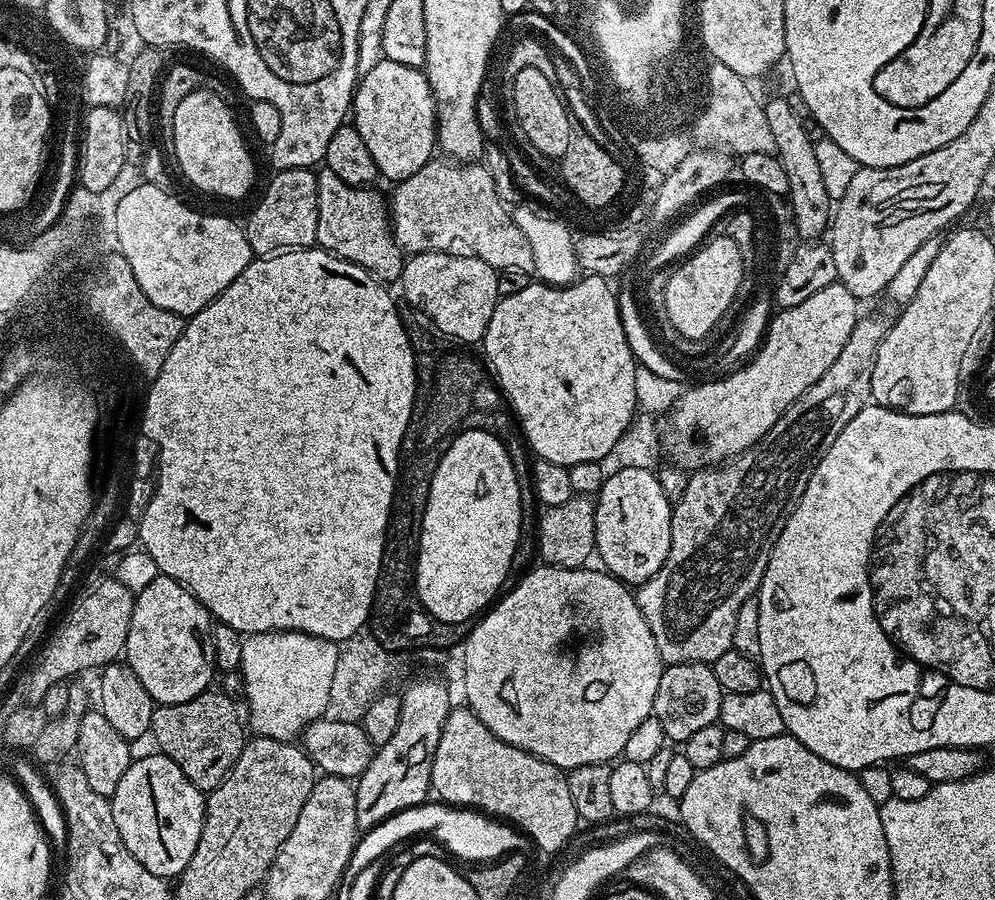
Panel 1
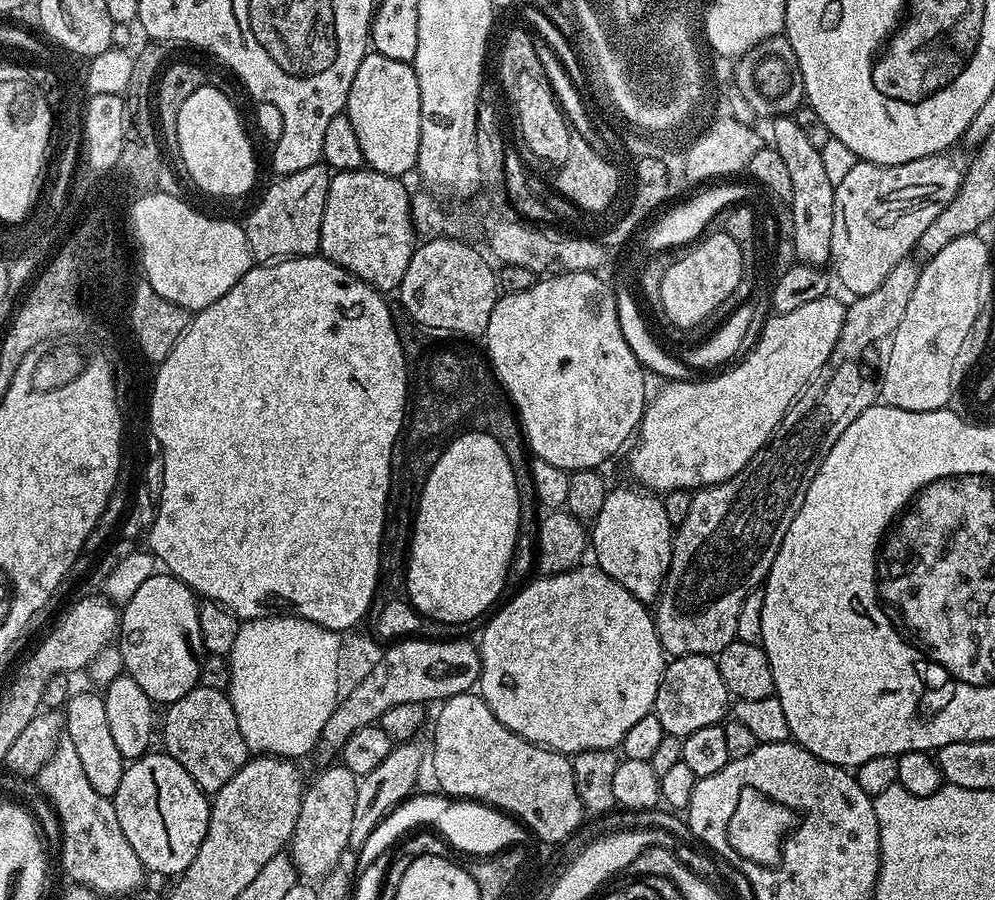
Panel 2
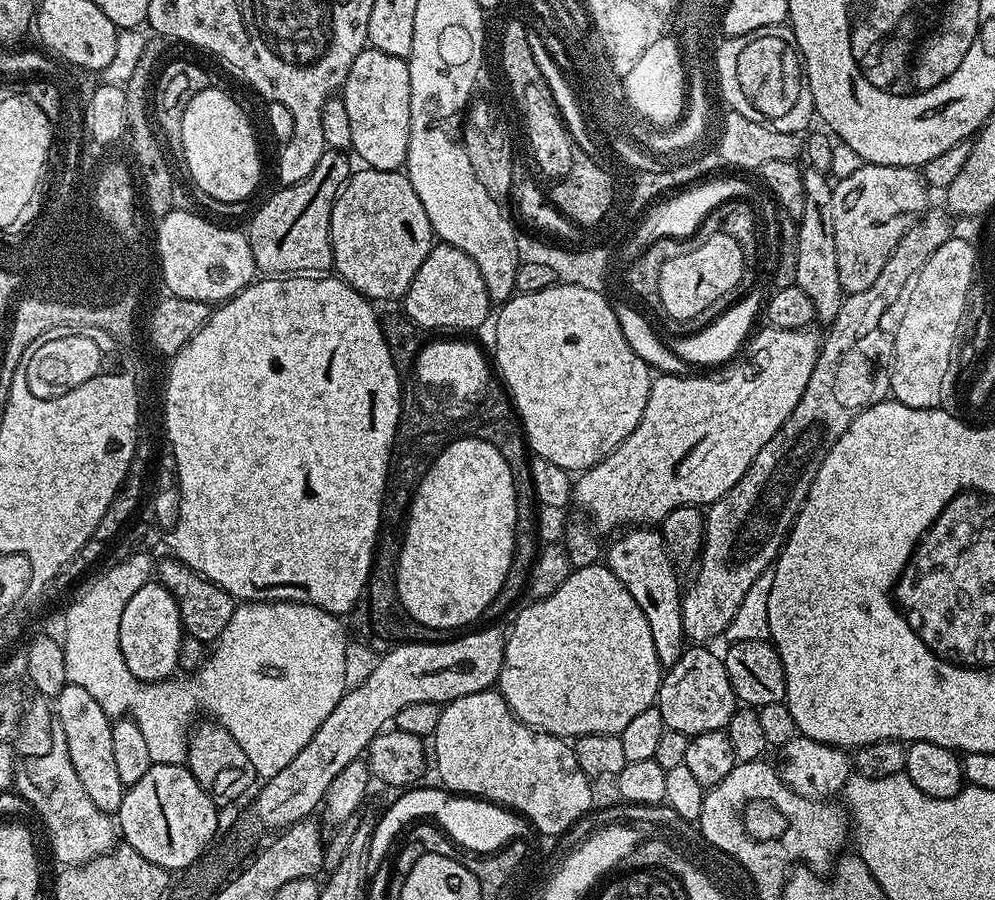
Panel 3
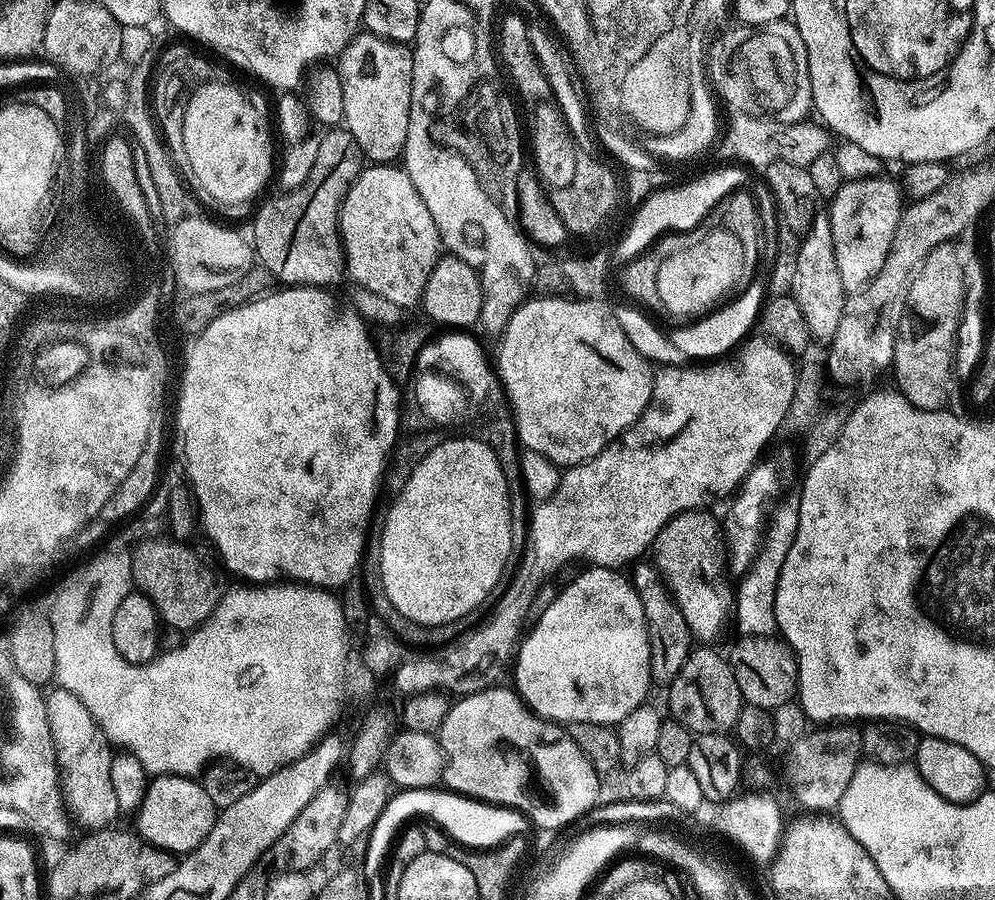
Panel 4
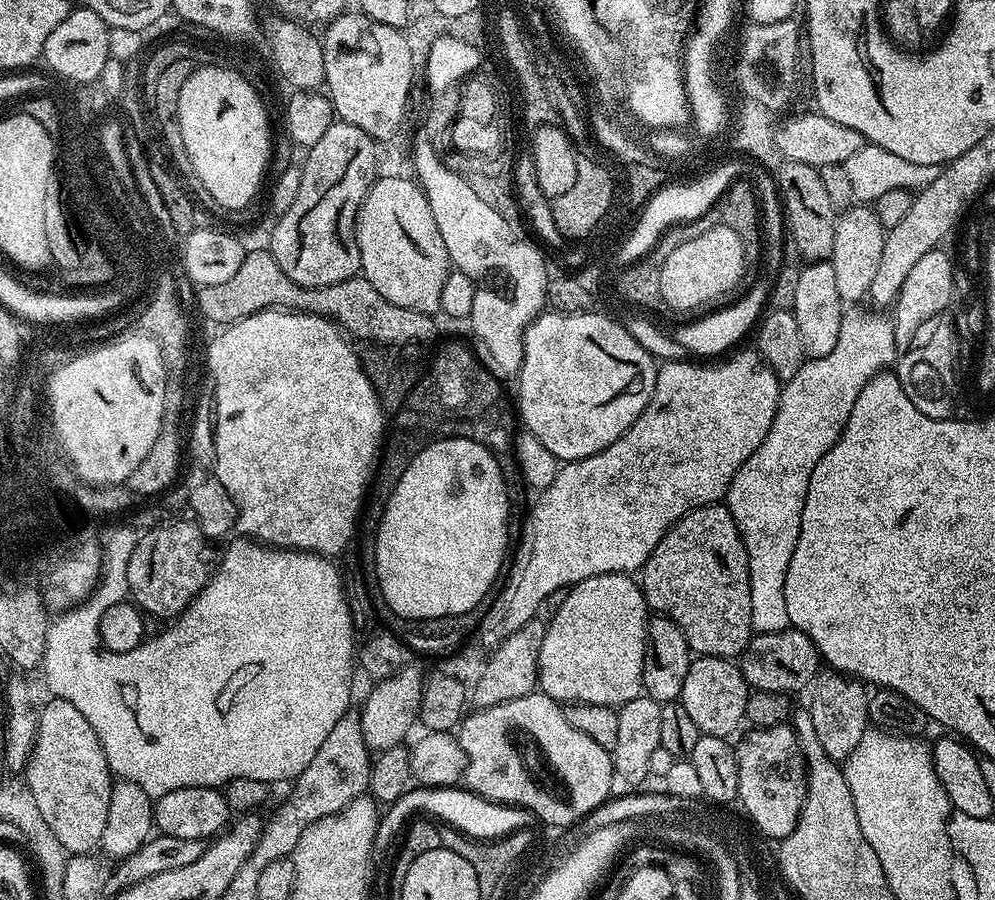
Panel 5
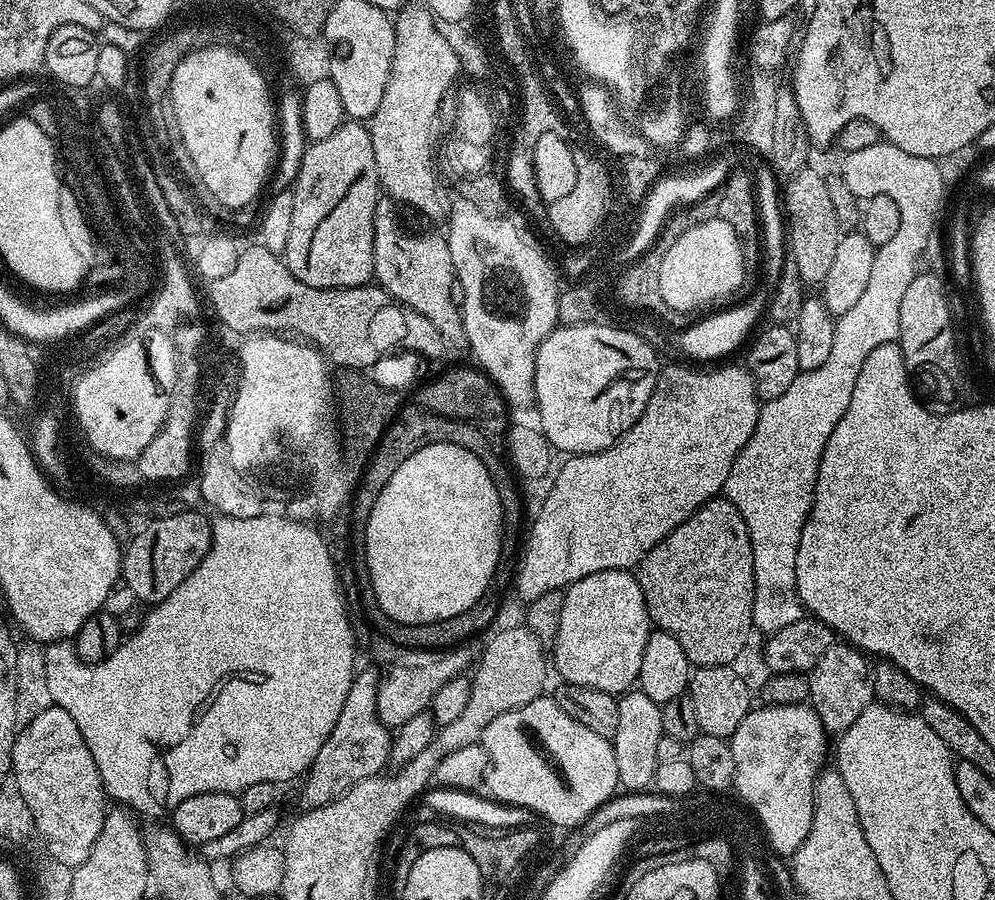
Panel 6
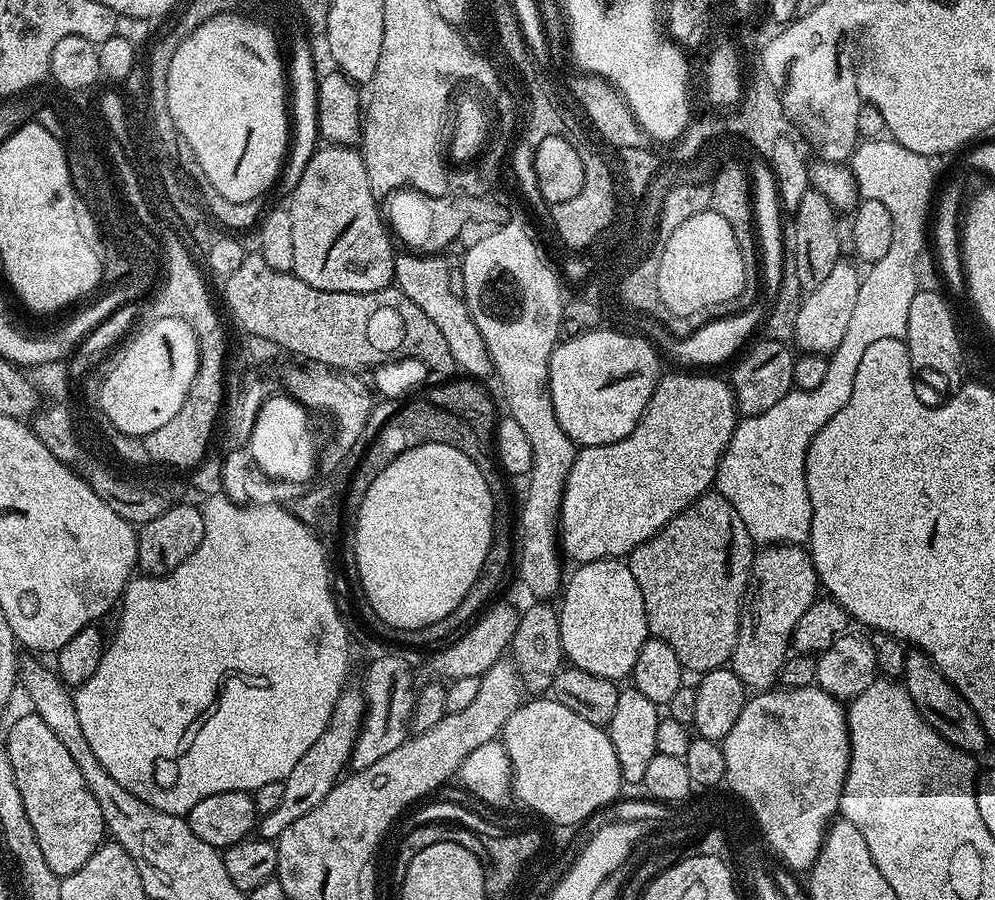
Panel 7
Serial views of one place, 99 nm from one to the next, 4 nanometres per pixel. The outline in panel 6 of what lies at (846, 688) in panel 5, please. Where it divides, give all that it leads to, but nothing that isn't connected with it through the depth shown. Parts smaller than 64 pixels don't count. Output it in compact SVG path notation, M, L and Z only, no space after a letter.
M834 642L823 652L822 658L809 673L808 702L827 733L845 732L862 714L862 710L875 699L876 689L874 690L873 684L860 682L860 659L862 654L859 649L847 642Z

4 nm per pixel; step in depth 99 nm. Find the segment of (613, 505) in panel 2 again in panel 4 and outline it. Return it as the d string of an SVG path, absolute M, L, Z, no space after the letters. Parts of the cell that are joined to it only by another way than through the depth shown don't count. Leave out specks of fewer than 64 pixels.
M637 563L631 569L633 572L630 572L630 579L636 587L638 598L644 604L646 630L650 642L652 679L657 685L667 686L676 677L678 670L682 670L682 666L686 666L686 658L694 647L694 637L692 631L686 626L686 618L682 618L682 610L673 602L660 573L651 563L644 563Z

